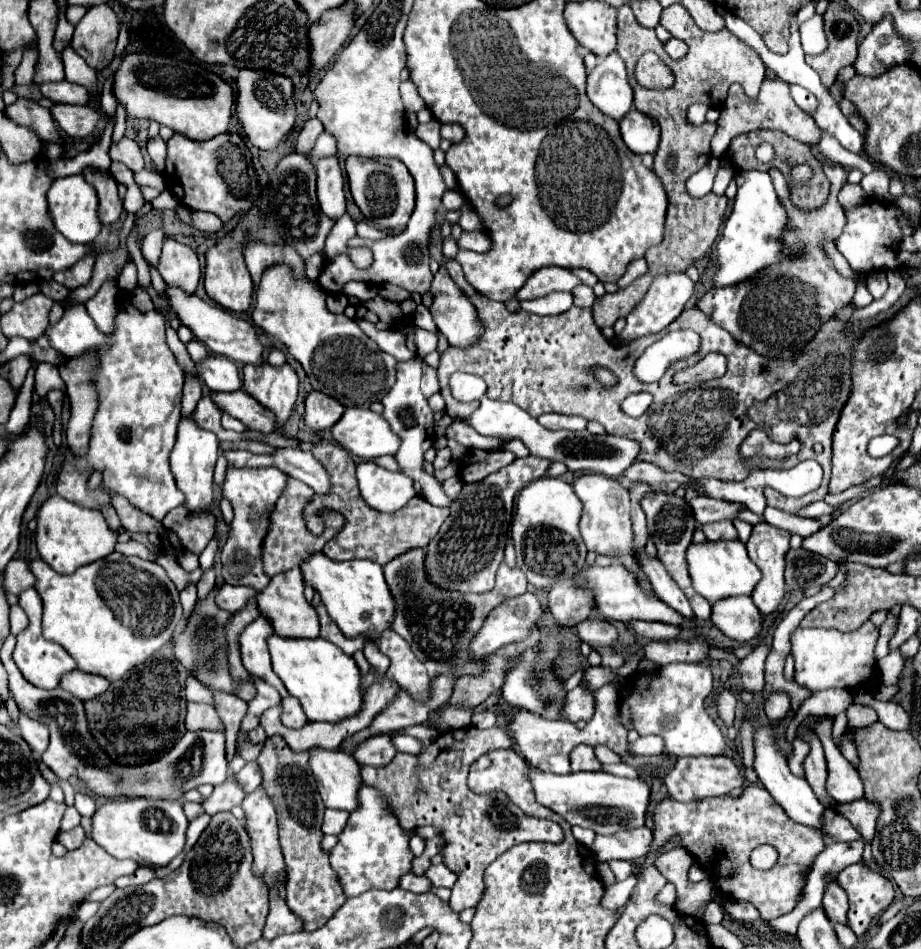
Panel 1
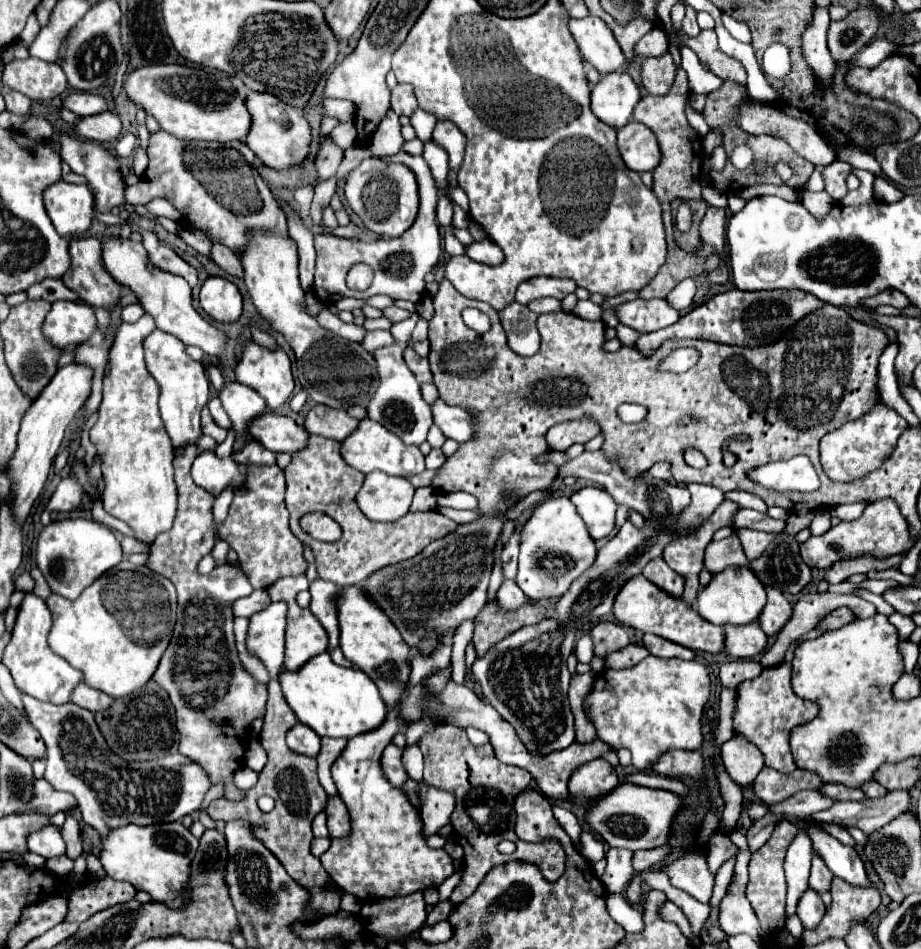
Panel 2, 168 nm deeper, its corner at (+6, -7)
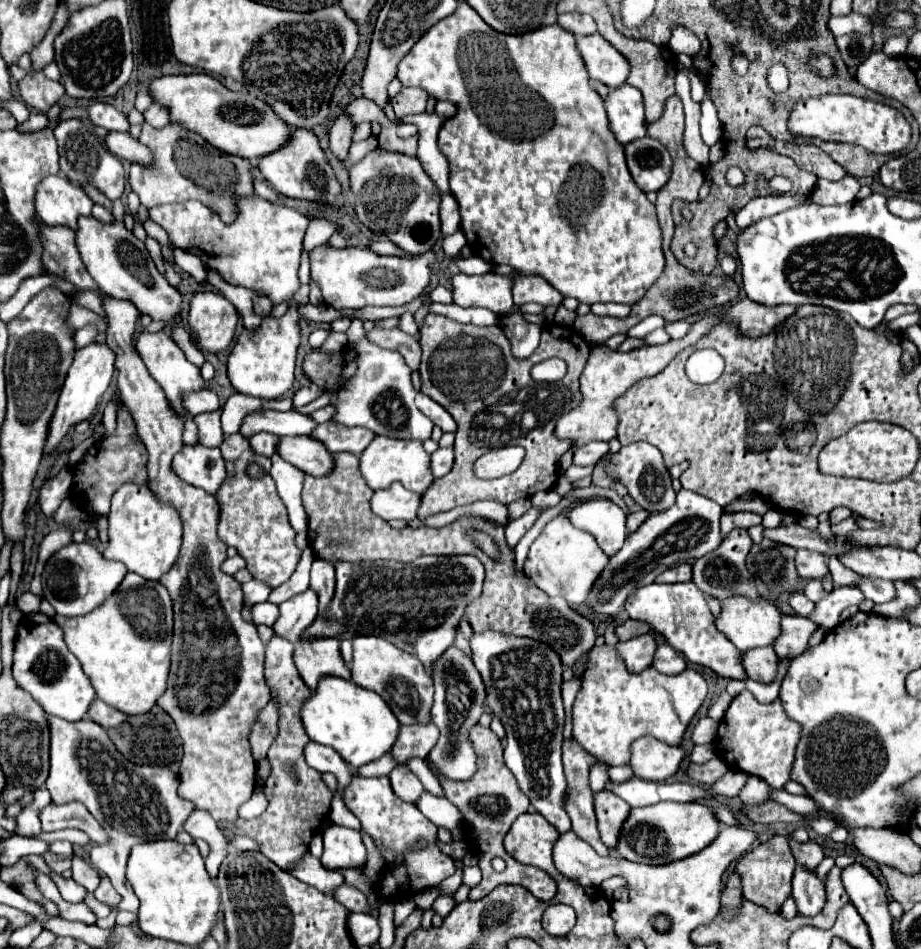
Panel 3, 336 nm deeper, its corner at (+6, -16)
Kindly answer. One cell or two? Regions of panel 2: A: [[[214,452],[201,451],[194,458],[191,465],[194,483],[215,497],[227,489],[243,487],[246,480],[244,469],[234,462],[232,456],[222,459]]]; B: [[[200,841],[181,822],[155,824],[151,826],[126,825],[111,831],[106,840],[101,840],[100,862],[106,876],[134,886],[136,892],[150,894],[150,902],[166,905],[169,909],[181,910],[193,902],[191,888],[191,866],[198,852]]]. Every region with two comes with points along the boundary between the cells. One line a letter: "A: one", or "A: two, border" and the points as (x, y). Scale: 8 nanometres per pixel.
A: one
B: one

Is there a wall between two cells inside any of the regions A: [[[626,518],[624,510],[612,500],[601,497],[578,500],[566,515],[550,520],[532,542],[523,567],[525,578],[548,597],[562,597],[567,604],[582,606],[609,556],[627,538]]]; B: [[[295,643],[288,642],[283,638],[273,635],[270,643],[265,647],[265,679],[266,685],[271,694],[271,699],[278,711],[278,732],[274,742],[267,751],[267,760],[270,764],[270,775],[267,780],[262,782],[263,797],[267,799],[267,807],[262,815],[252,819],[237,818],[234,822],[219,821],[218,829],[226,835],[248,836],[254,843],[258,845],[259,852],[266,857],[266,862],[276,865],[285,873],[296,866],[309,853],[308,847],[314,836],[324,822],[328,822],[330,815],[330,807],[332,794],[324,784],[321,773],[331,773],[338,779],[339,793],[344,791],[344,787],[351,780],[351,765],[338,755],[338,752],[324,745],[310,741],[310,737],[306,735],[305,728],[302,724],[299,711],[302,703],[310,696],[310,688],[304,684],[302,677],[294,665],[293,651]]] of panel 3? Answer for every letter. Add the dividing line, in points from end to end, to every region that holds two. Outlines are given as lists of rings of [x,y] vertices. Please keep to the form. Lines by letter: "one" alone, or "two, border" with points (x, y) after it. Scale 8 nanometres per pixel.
A: two, border (566, 514), (567, 518), (576, 527), (587, 531), (595, 539), (597, 545), (608, 557)
B: two, border (309, 740), (302, 748), (302, 755), (304, 761), (320, 773)

